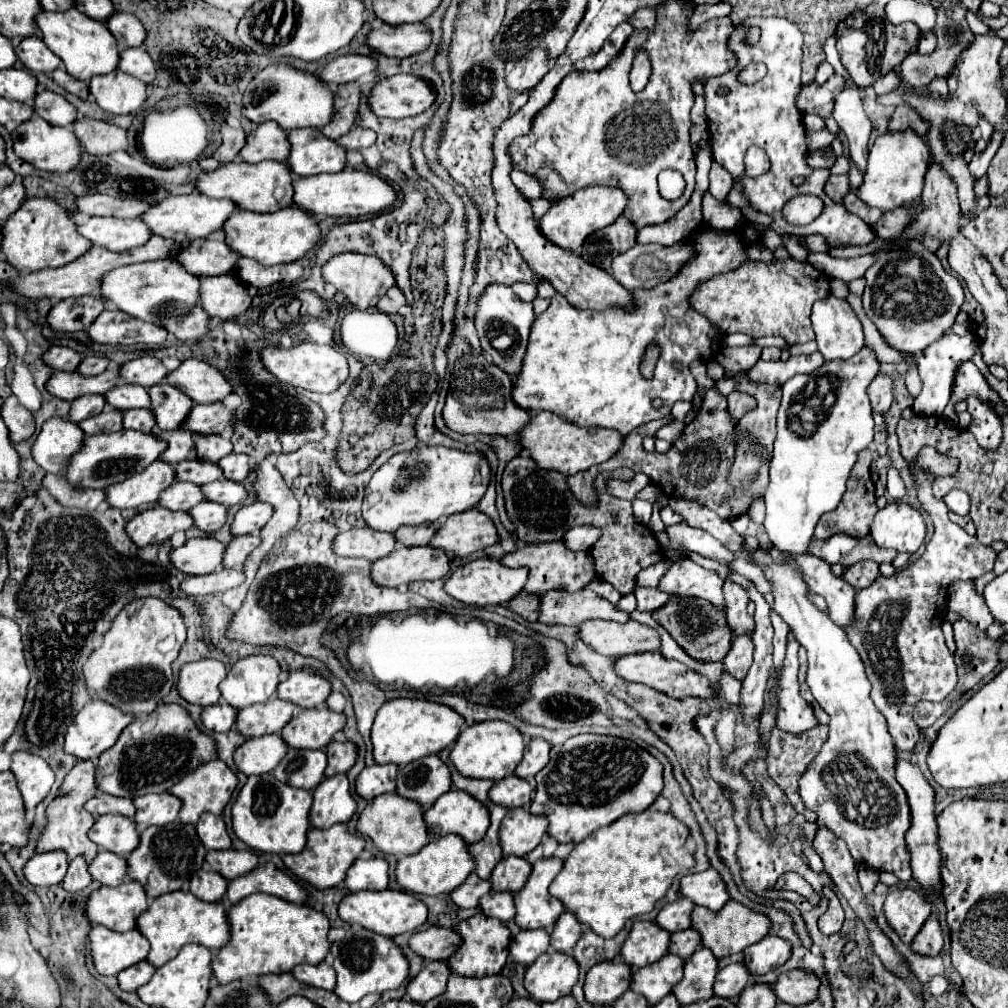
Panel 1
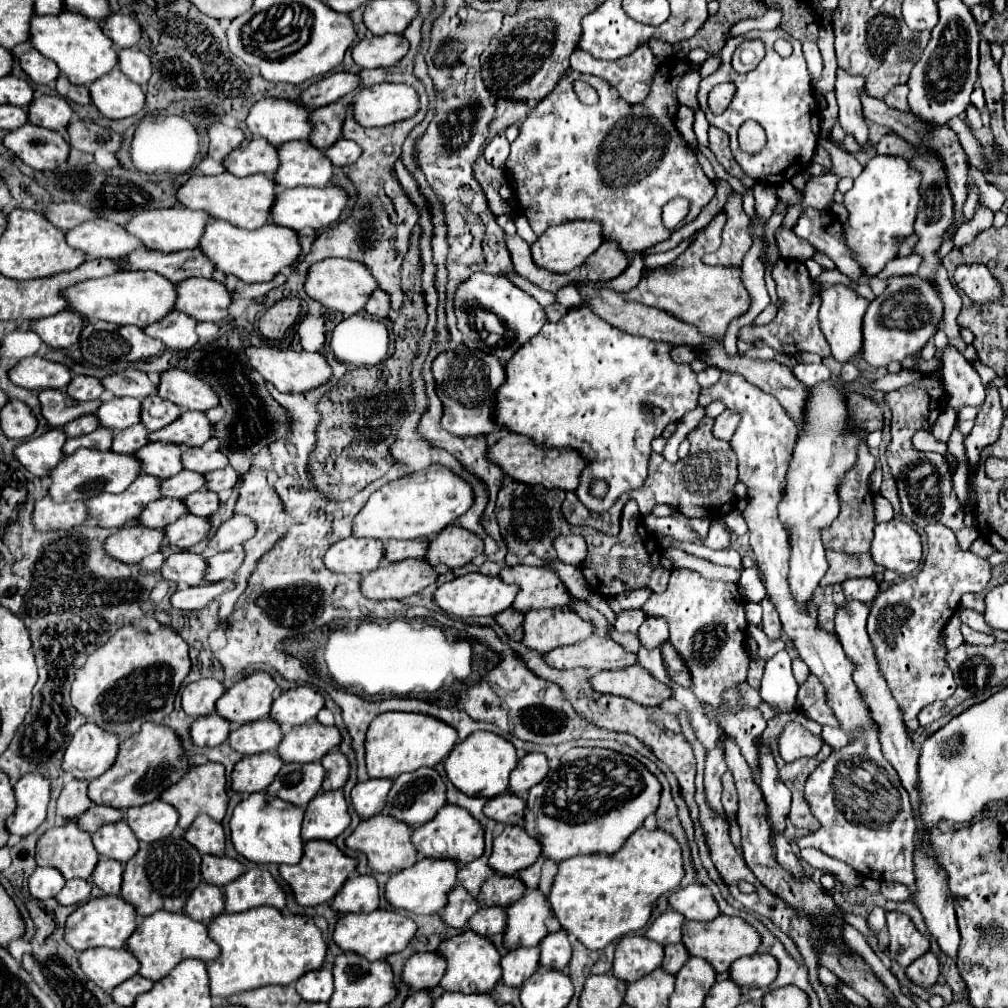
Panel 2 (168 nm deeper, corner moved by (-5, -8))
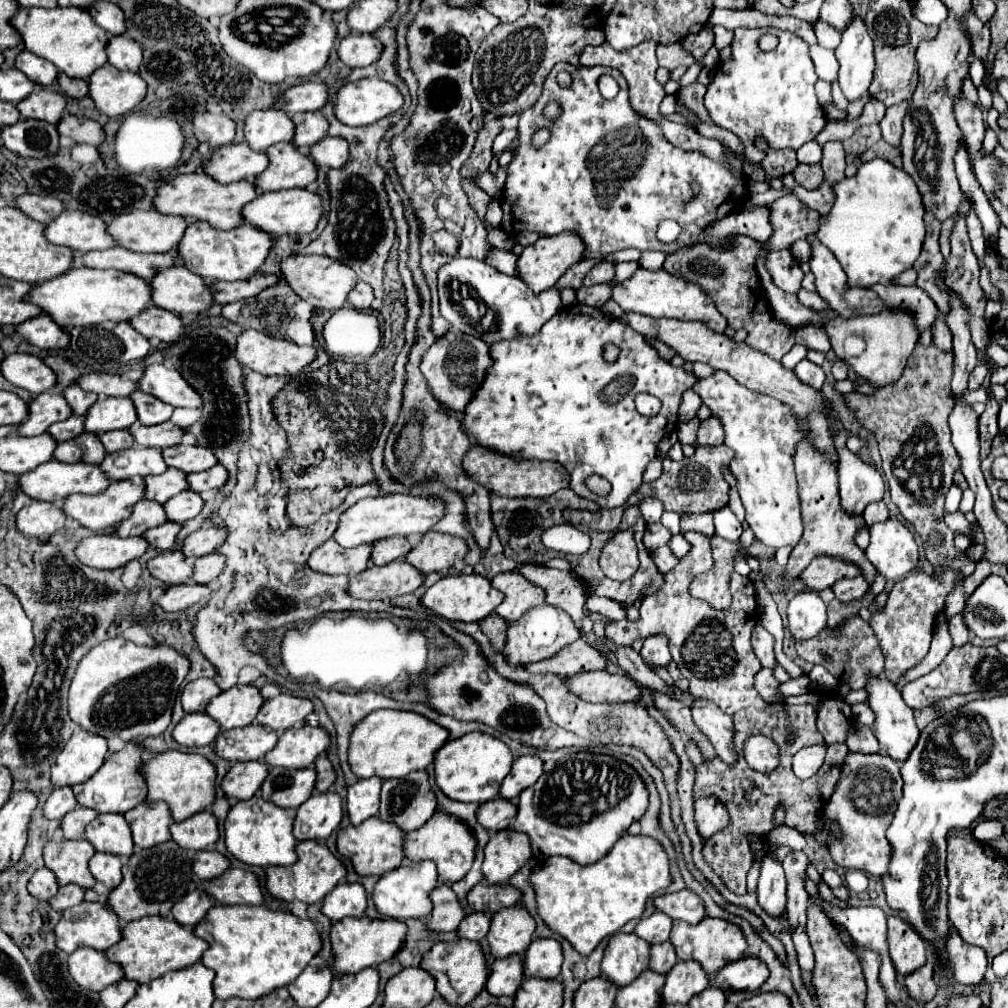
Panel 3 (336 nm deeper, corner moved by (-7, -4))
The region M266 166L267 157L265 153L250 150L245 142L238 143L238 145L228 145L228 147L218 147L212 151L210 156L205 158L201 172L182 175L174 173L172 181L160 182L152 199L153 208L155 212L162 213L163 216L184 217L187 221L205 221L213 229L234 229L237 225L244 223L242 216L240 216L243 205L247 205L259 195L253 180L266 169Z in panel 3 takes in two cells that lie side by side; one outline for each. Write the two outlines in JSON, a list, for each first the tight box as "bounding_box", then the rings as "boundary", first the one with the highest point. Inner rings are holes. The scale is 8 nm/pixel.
[{"bounding_box":[202,142,267,184],"boundary":[[[245,142],[214,149],[202,163],[202,171],[219,184],[237,181],[253,182],[267,166],[265,153],[250,150]]]},{"bounding_box":[152,172,259,230],"boundary":[[[203,172],[182,175],[174,173],[173,176],[172,181],[160,182],[152,199],[155,212],[162,213],[163,216],[184,217],[187,221],[205,221],[213,229],[230,230],[243,224],[240,216],[243,205],[247,205],[259,195],[254,183],[249,181],[223,185],[211,180],[211,177]]]}]

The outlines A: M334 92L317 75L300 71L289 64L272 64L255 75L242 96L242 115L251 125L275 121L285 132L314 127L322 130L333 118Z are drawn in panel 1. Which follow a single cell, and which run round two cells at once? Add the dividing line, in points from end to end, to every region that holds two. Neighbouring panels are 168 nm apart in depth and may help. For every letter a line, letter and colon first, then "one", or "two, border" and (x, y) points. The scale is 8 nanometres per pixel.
A: one

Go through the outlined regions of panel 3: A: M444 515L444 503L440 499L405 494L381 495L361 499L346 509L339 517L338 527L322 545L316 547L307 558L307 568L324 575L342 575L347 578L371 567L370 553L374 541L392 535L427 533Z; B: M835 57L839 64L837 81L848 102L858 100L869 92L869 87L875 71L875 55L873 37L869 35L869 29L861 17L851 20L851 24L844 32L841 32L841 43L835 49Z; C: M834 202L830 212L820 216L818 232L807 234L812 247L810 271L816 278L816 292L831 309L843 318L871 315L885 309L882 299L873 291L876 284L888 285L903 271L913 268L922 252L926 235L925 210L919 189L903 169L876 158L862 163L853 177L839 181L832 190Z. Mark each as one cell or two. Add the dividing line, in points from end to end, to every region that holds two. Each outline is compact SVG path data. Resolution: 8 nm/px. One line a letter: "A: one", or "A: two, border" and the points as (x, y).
A: two, border (330, 538), (346, 548), (364, 543), (371, 544)
B: one
C: two, border (814, 234), (837, 261), (846, 277), (848, 285), (851, 287), (872, 288)

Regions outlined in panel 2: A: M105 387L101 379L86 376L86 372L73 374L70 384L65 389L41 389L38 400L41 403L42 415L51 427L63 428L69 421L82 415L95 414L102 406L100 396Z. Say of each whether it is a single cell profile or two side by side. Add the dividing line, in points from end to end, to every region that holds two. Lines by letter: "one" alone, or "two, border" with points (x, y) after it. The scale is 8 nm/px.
A: two, border (64, 390), (77, 400), (98, 398)

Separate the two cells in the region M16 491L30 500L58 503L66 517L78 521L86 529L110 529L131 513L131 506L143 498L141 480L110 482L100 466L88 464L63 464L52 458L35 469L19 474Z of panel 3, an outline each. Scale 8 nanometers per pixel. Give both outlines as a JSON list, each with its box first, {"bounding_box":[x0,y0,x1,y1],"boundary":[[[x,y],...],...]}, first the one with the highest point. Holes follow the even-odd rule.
[{"bounding_box":[16,458,111,503],"boundary":[[[52,458],[52,460],[38,465],[35,469],[19,474],[16,491],[21,492],[23,496],[30,497],[30,500],[58,503],[72,494],[94,495],[100,493],[110,484],[111,482],[98,465],[63,464]]]},{"bounding_box":[58,480,143,529],"boundary":[[[122,480],[113,481],[106,486],[100,493],[90,494],[72,494],[66,499],[58,501],[58,506],[66,517],[78,521],[86,529],[110,529],[123,518],[131,513],[131,506],[143,498],[143,482],[141,480]]]}]

